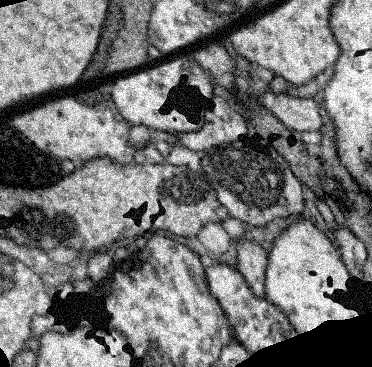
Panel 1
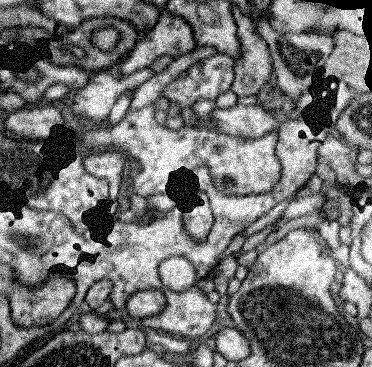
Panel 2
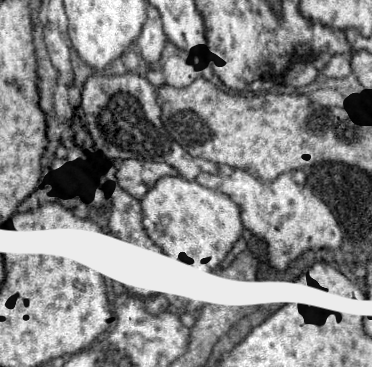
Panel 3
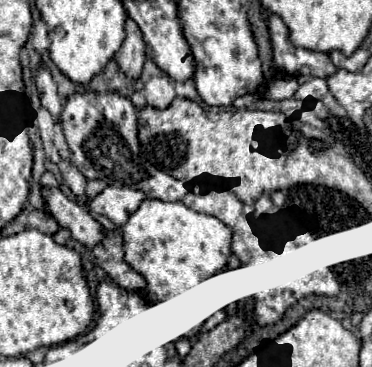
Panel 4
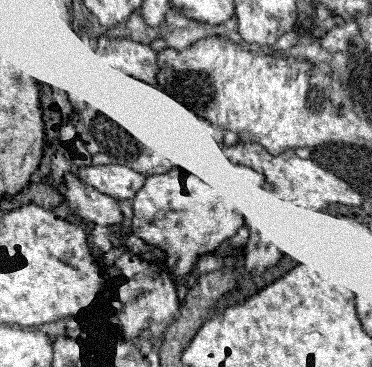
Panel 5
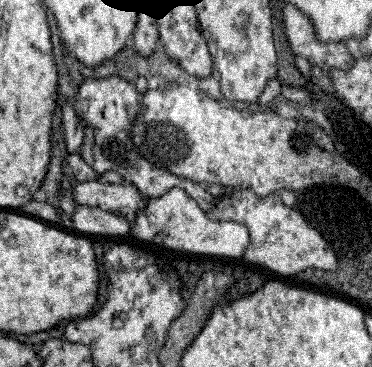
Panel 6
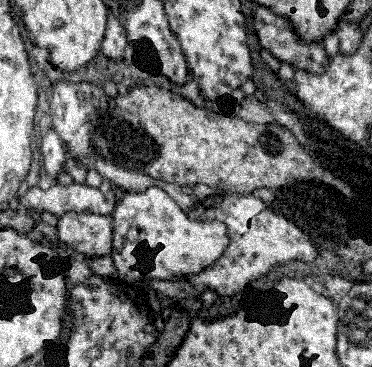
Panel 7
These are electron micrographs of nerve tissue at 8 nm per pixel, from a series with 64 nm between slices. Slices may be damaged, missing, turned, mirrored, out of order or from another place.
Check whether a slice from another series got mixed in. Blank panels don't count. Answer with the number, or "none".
2

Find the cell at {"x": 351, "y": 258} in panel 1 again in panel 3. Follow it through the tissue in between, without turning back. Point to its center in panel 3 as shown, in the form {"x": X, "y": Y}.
{"x": 56, "y": 46}

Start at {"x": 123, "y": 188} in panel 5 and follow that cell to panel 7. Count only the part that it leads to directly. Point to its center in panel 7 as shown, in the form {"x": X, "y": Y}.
{"x": 60, "y": 199}

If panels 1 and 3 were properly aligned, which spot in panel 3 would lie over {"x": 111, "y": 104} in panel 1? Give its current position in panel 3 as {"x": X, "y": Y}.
{"x": 242, "y": 228}

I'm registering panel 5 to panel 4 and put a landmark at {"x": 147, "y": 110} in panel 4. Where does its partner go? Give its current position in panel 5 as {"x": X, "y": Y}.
{"x": 173, "y": 56}

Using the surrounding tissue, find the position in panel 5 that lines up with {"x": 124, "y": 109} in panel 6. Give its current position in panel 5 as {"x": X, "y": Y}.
{"x": 138, "y": 62}

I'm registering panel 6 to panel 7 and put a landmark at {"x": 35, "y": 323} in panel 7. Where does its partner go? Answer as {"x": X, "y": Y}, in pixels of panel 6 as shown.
{"x": 61, "y": 288}

